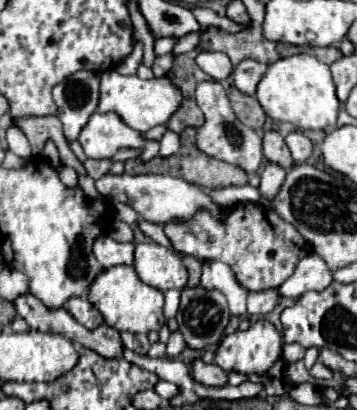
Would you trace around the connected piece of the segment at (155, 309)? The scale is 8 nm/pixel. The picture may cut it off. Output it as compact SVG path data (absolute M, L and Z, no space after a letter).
M113 266L97 274L93 280L87 300L103 314L107 326L119 332L151 332L161 330L165 324L163 316L163 292L143 284L131 266Z

